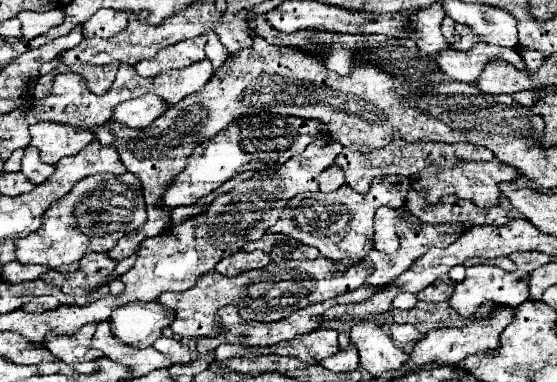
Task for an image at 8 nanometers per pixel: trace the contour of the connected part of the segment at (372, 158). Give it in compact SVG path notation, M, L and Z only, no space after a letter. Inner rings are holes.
M402 139L392 141L390 145L386 145L384 149L360 149L360 151L348 151L342 149L336 157L338 167L344 171L346 175L346 185L356 189L356 193L368 193L372 179L380 177L380 175L404 175L404 177L412 177L418 171L422 171L428 165L436 165L436 167L454 167L460 163L468 163L468 161L492 161L494 155L492 151L472 145L472 143L404 143Z

